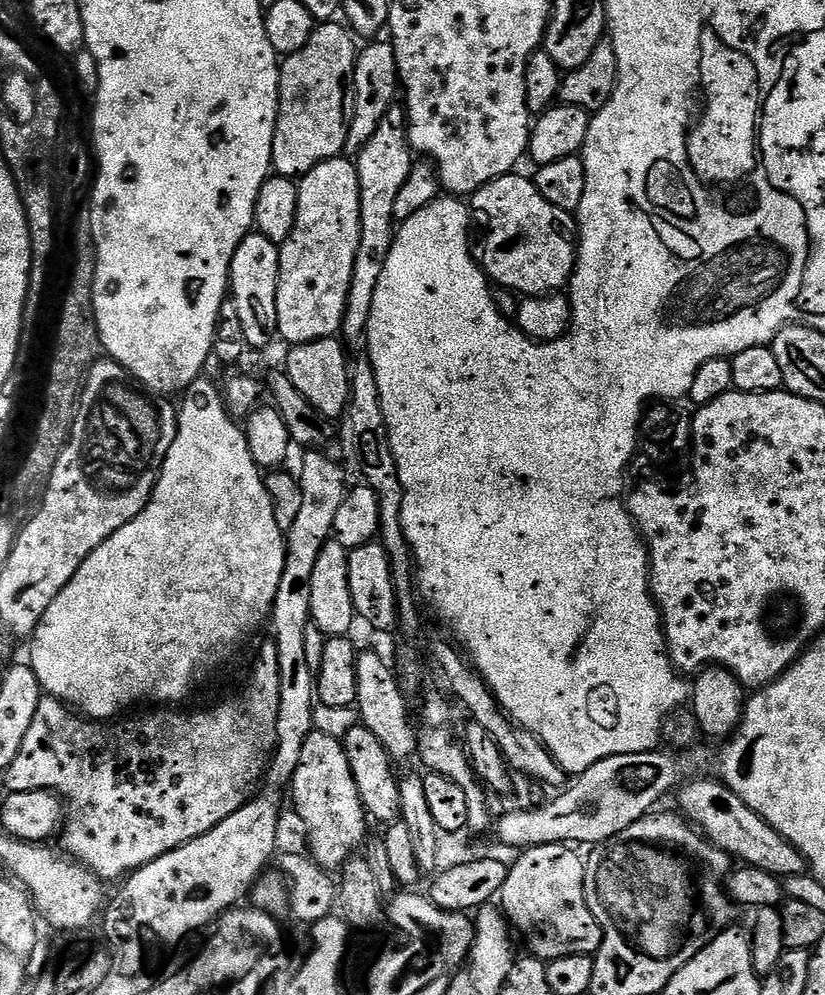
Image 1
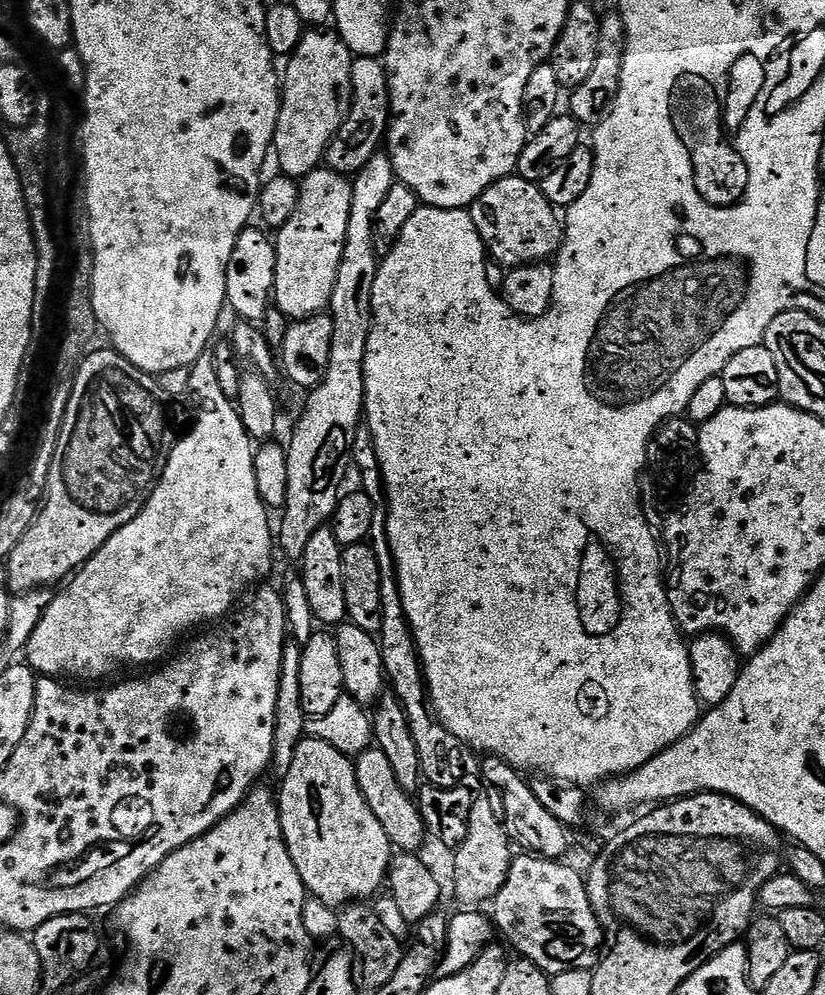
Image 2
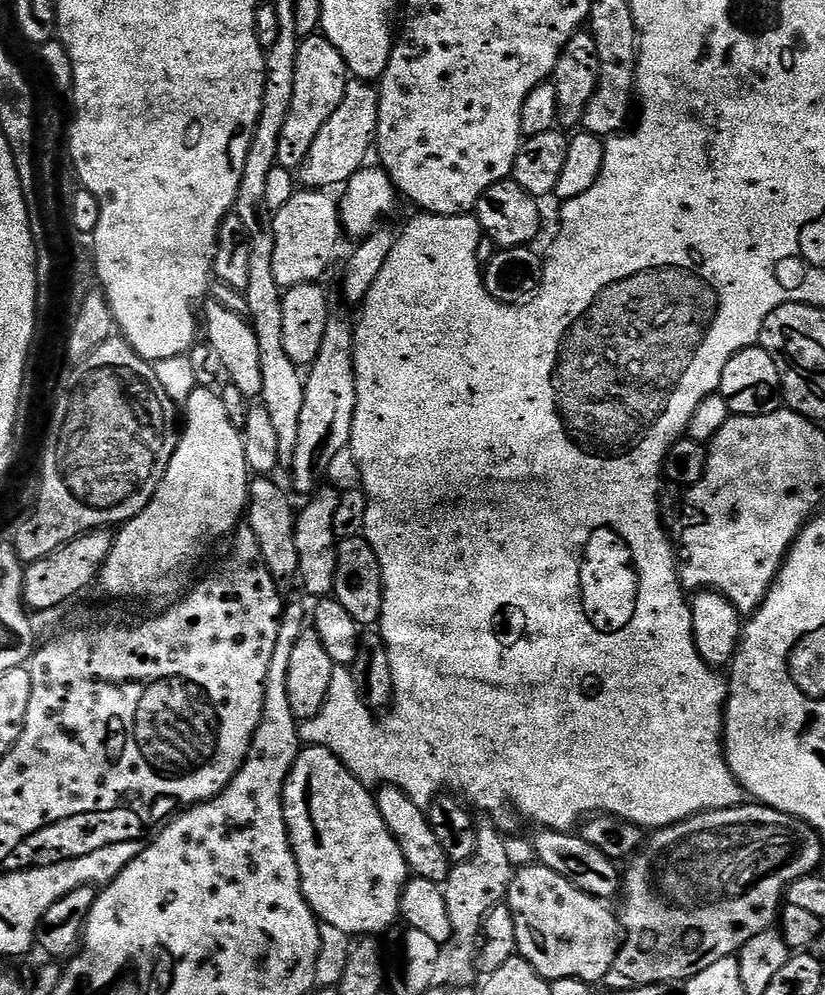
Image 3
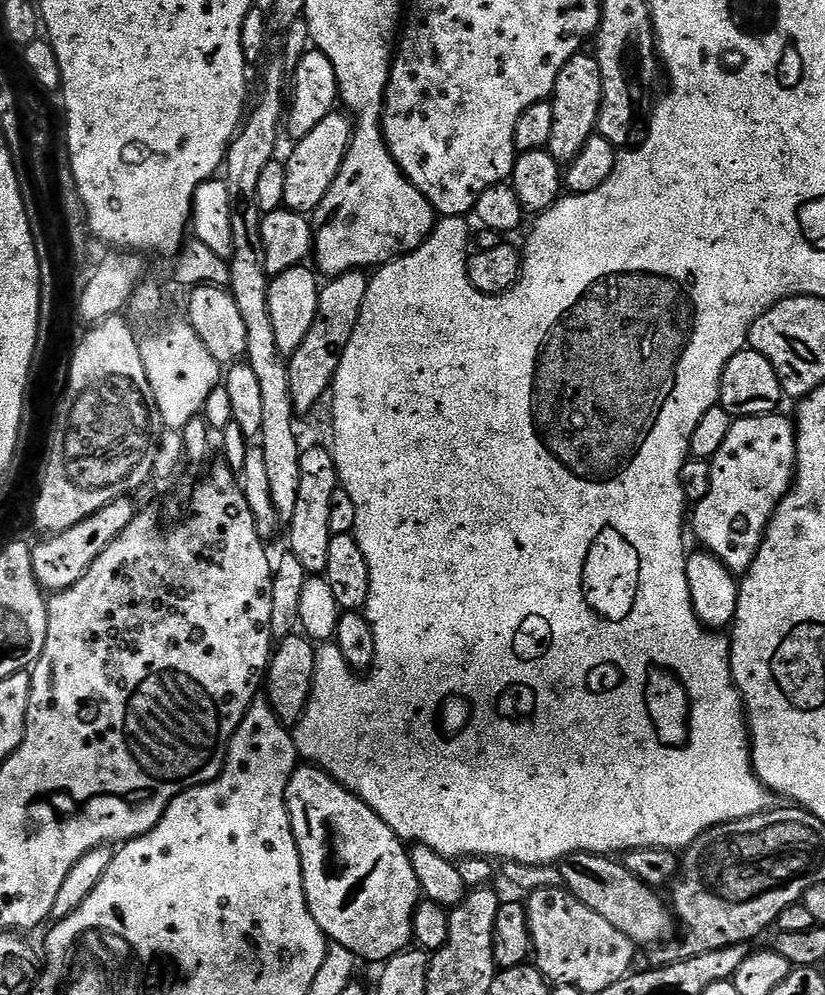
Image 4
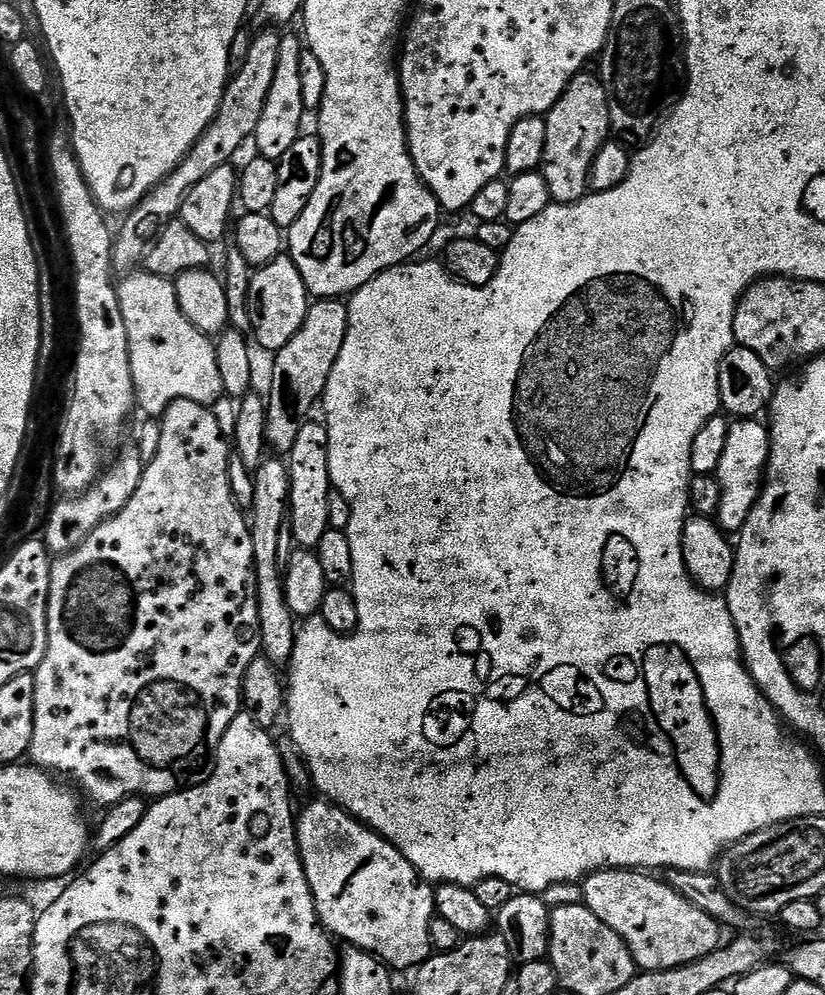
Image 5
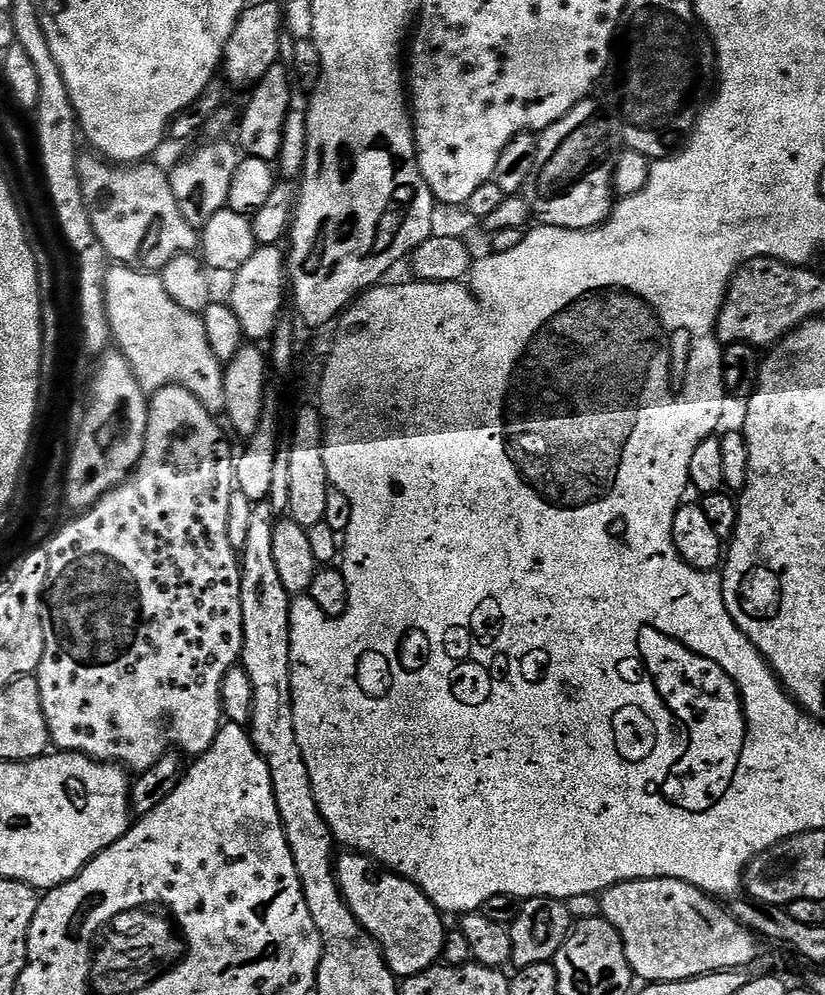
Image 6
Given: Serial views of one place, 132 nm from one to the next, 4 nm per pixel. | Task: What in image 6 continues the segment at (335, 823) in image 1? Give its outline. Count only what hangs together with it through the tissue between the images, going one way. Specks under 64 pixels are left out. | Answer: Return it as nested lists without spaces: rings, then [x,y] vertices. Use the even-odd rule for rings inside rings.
[[[344,854],[335,861],[336,880],[340,884],[340,893],[344,900],[352,907],[352,913],[358,918],[358,922],[365,928],[372,939],[380,946],[380,951],[384,954],[384,960],[393,976],[397,978],[407,978],[417,976],[425,972],[427,968],[435,968],[441,963],[444,954],[444,928],[445,917],[426,898],[426,894],[414,882],[402,878],[397,872],[389,872],[387,868],[370,859],[363,854]]]

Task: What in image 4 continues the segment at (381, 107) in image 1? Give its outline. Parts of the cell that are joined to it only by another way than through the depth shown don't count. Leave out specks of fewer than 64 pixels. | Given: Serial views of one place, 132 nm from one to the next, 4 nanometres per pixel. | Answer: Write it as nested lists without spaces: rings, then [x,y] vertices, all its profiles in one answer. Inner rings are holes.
[[[343,111],[331,112],[306,138],[295,141],[292,153],[284,164],[286,170],[286,194],[283,207],[290,212],[301,214],[315,213],[316,207],[326,198],[326,190],[334,186],[334,178],[338,178],[338,170],[342,170],[342,162],[346,158],[348,142],[352,139],[352,129]]]

